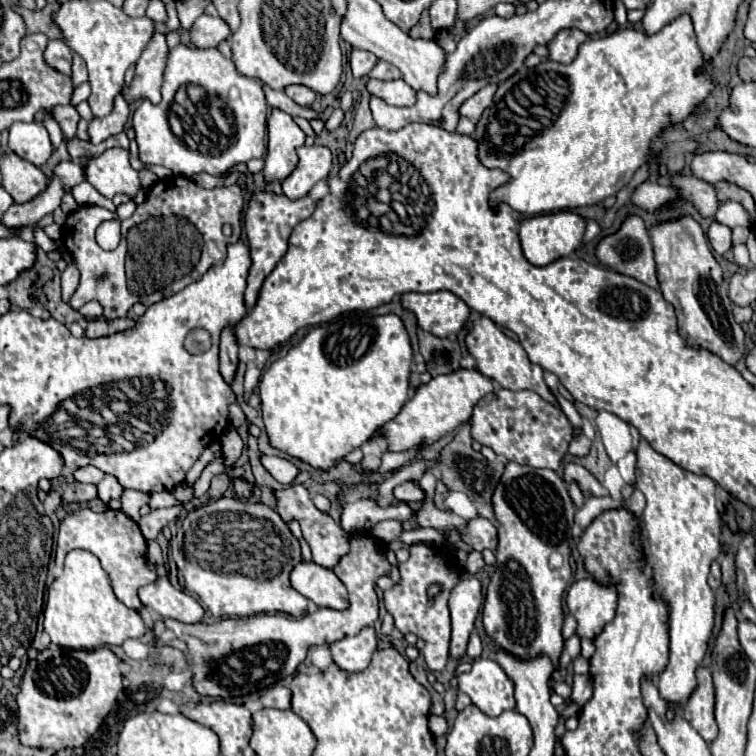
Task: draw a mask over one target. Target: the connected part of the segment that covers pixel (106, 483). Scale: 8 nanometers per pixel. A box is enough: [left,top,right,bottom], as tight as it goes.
[98,475,124,503]

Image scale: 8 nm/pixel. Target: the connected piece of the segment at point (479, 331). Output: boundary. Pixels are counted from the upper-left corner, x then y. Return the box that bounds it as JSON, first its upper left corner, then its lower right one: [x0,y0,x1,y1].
[466,317,560,407]

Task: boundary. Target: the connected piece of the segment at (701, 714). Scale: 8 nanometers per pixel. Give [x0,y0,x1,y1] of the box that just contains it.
[684,667,718,743]

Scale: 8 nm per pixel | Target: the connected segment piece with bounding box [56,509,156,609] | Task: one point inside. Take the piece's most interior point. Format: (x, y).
(115, 539)

